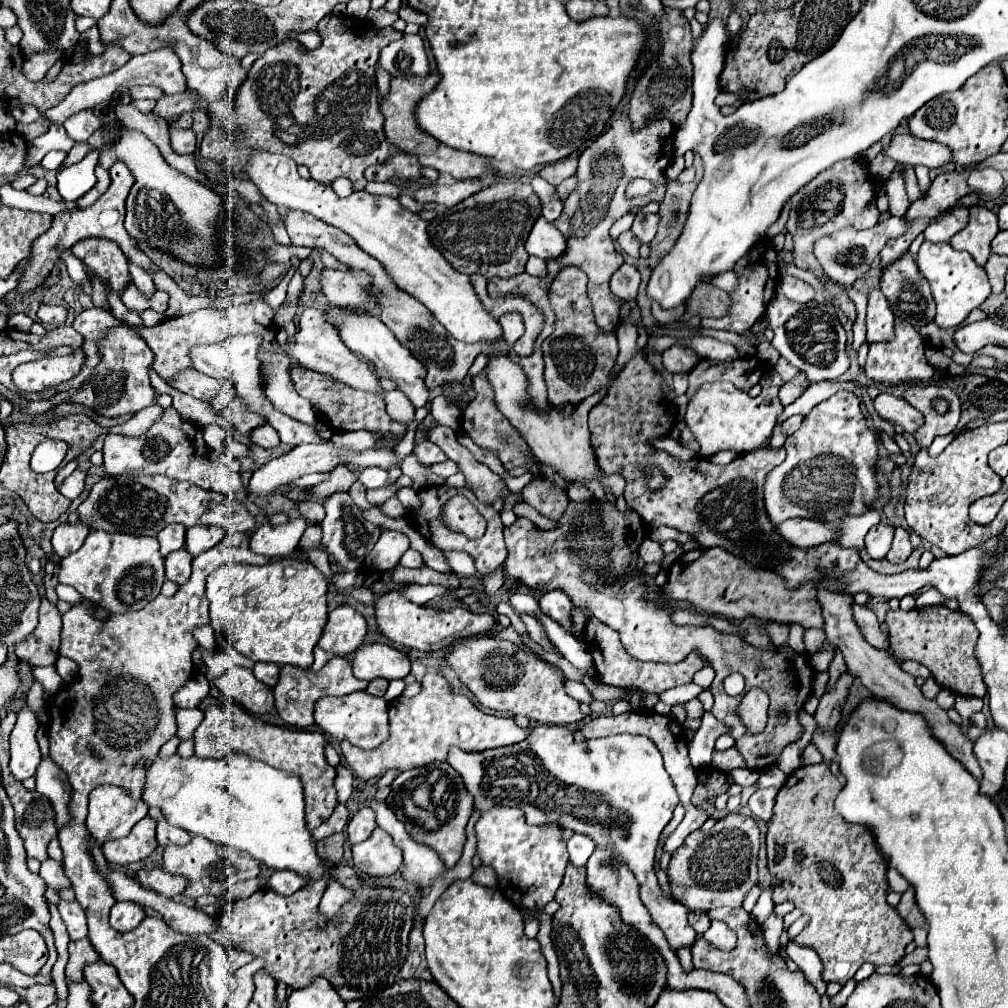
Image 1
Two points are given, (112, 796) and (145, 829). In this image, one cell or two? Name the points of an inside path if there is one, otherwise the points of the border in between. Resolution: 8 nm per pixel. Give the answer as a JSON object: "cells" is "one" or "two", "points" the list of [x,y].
{"cells":"two","points":[[102,846],[112,840],[127,836],[135,826],[135,823],[138,823],[149,814]]}

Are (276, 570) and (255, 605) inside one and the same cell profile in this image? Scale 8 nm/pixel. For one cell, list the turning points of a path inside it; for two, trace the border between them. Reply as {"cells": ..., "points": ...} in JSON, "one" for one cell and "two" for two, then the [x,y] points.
{"cells":"one","points":[[268,587],[253,600]]}

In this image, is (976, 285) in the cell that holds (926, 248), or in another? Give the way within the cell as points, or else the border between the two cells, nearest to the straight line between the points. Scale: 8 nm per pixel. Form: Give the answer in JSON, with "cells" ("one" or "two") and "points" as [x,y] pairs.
{"cells":"one","points":[[935,267],[949,280],[964,276]]}

